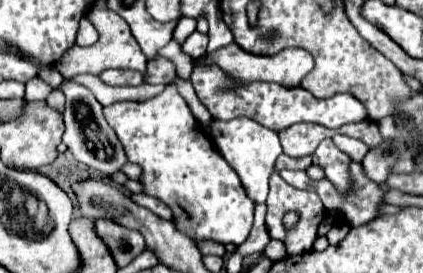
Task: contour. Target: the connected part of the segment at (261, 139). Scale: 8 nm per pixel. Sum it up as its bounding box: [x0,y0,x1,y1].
[173,76,281,202]

